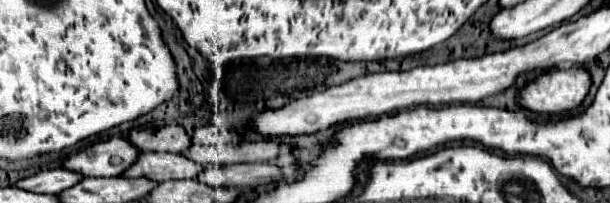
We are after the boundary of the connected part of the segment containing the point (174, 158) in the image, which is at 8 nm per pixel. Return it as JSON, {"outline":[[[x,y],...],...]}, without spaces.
{"outline":[[[141,152],[133,168],[129,168],[123,176],[129,178],[151,178],[157,182],[165,180],[181,180],[181,178],[197,178],[201,172],[205,172],[207,166],[197,164],[183,154],[173,152]]]}

